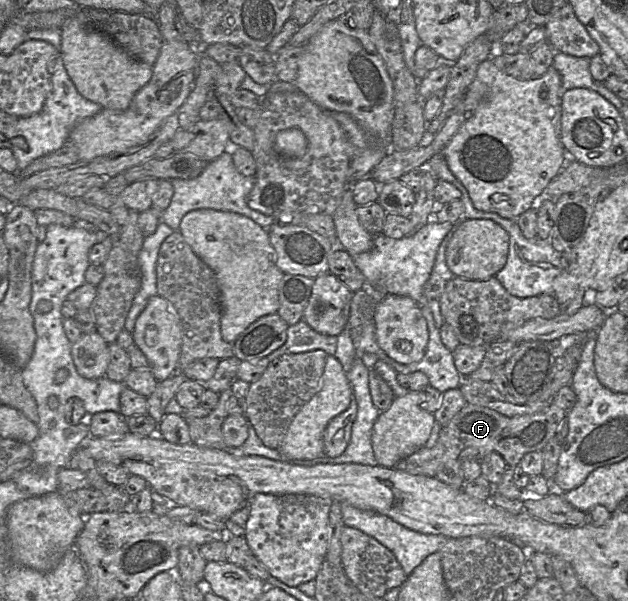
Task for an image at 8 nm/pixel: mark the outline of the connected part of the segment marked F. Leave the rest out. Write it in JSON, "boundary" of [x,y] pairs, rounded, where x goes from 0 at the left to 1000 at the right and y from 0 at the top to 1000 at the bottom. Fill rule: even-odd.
{"boundary":[[[874,669],[865,684],[847,691],[807,694],[798,687],[753,672],[742,672],[710,709],[702,712],[696,735],[688,745],[672,744],[635,767],[627,779],[658,790],[689,794],[725,814],[737,814],[742,802],[734,774],[744,764],[764,767],[782,752],[795,754],[811,777],[822,777],[834,755],[861,750],[884,725],[903,684]]]}

